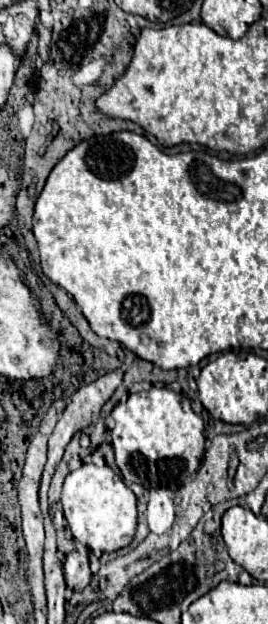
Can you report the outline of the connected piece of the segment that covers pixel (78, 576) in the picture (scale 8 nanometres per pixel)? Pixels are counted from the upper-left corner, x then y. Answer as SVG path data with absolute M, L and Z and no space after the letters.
M76 549L72 553L68 553L66 561L64 561L64 577L72 591L82 591L92 579L92 573L88 567L88 555L84 555Z

